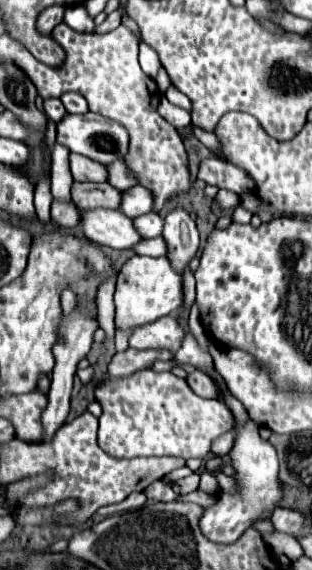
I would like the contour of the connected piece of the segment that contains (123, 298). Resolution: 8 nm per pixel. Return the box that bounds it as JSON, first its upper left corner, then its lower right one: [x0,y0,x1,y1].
[115,255,181,352]

